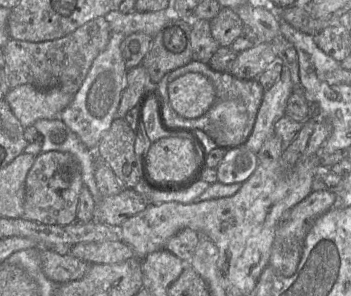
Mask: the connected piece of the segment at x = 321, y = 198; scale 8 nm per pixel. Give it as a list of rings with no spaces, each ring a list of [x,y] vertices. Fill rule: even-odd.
[[[312,191],[280,223],[269,258],[269,264],[279,274],[289,277],[296,272],[313,222],[335,206],[335,200],[334,192]]]

